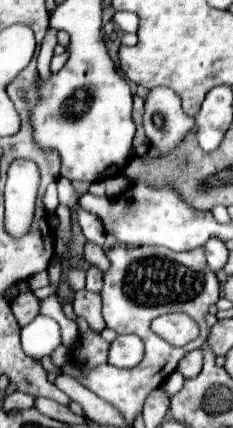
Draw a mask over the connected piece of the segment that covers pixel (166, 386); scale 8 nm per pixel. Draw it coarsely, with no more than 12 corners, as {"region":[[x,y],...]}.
{"region":[[173,372],[161,388],[175,396],[183,388],[183,376]]}

